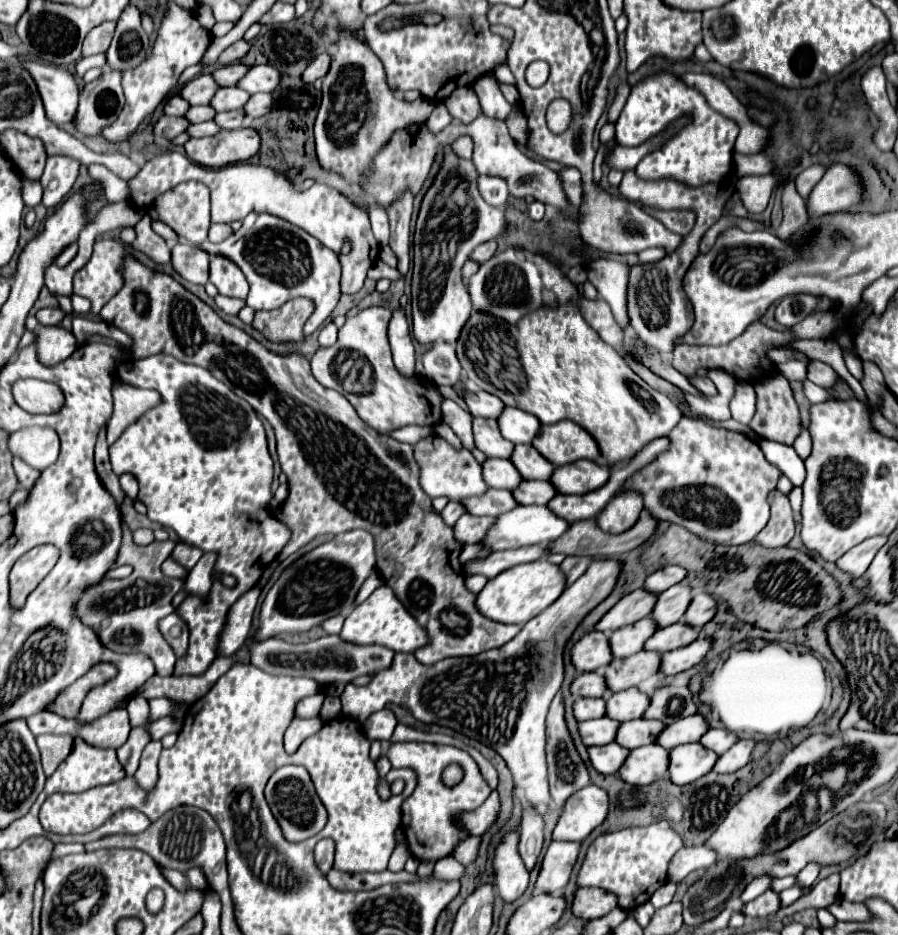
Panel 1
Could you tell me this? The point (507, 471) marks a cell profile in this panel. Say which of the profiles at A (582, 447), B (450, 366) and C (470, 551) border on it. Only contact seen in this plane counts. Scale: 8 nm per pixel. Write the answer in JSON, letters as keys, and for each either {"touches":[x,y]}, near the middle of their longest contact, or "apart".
{"A":"apart","B":"apart","C":"apart"}

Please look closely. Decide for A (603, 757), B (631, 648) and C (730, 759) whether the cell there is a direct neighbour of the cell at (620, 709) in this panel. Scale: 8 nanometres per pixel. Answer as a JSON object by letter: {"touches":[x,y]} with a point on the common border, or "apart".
{"A":"apart","B":"apart","C":"apart"}

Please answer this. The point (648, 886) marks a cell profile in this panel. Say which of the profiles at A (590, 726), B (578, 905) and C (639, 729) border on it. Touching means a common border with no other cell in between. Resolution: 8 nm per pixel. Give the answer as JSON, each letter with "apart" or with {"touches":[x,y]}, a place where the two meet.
{"A":"apart","B":{"touches":[604,890]},"C":"apart"}

